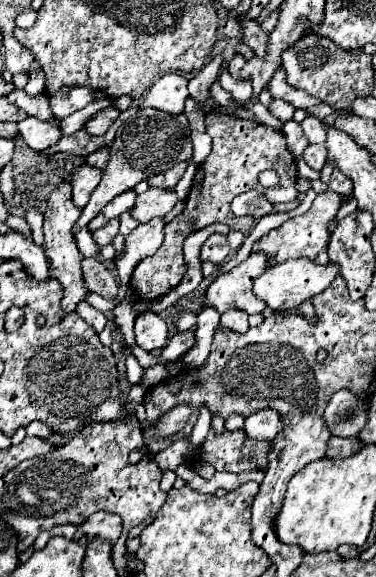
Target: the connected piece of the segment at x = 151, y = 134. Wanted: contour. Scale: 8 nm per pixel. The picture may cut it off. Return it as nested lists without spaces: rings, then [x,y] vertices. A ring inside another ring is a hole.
[[[151,107],[139,109],[135,117],[121,123],[117,129],[117,137],[109,147],[109,161],[103,171],[103,179],[93,191],[89,203],[83,207],[81,217],[77,219],[73,233],[87,227],[87,223],[119,193],[133,189],[139,181],[161,173],[163,169],[171,169],[171,165],[177,165],[181,161],[191,161],[191,137],[189,137],[189,121],[185,113],[171,115],[165,111],[157,111]]]

